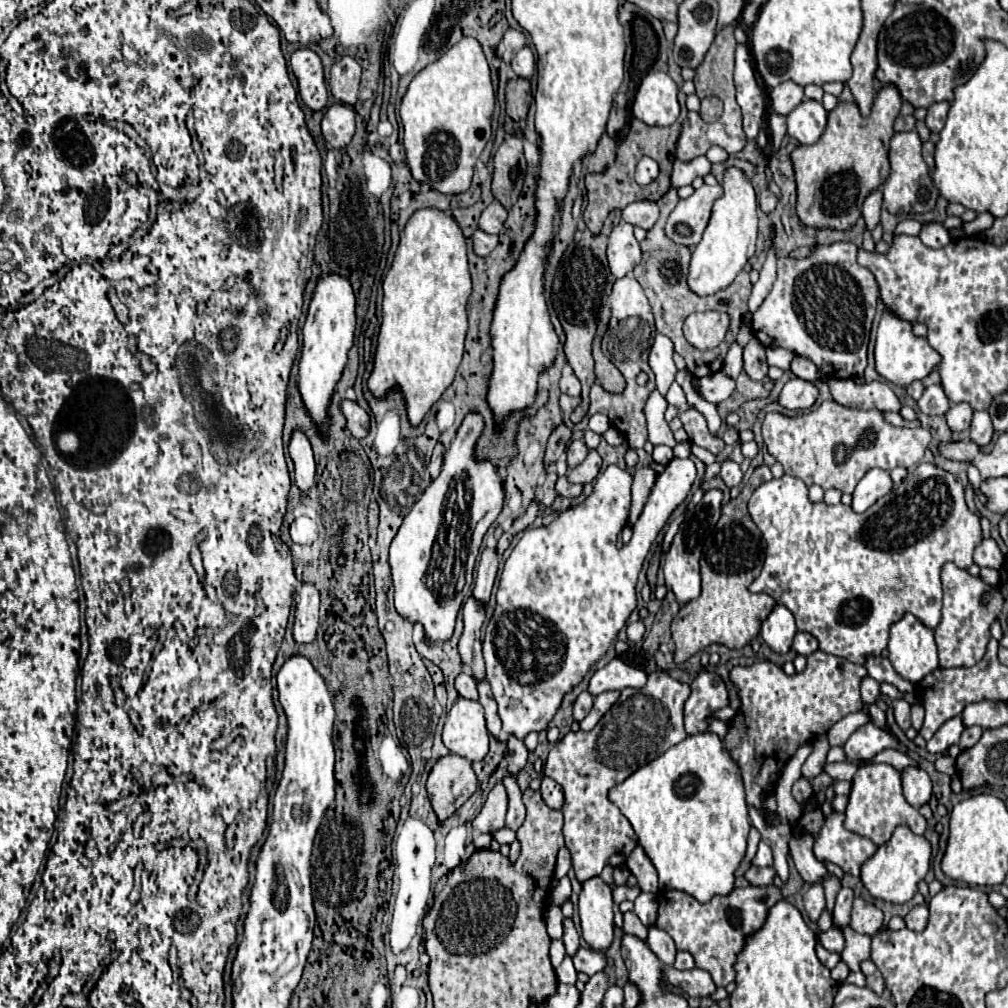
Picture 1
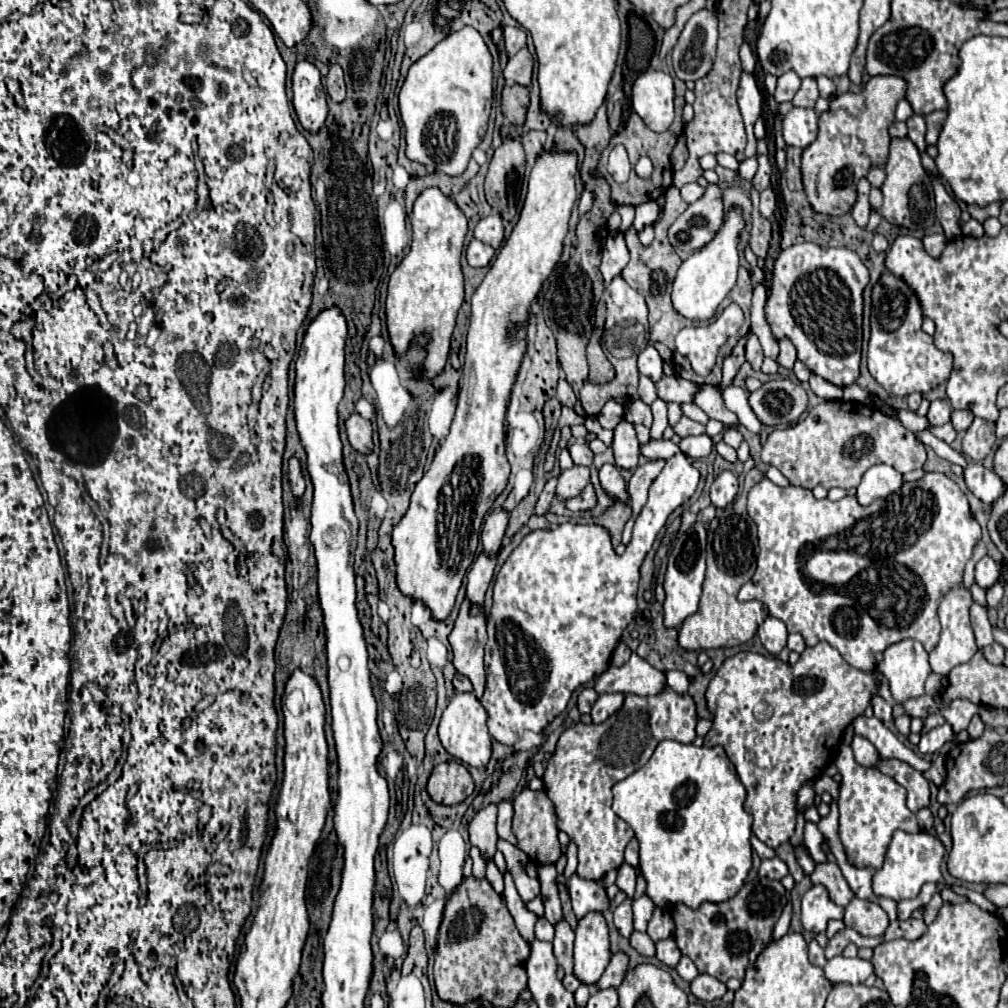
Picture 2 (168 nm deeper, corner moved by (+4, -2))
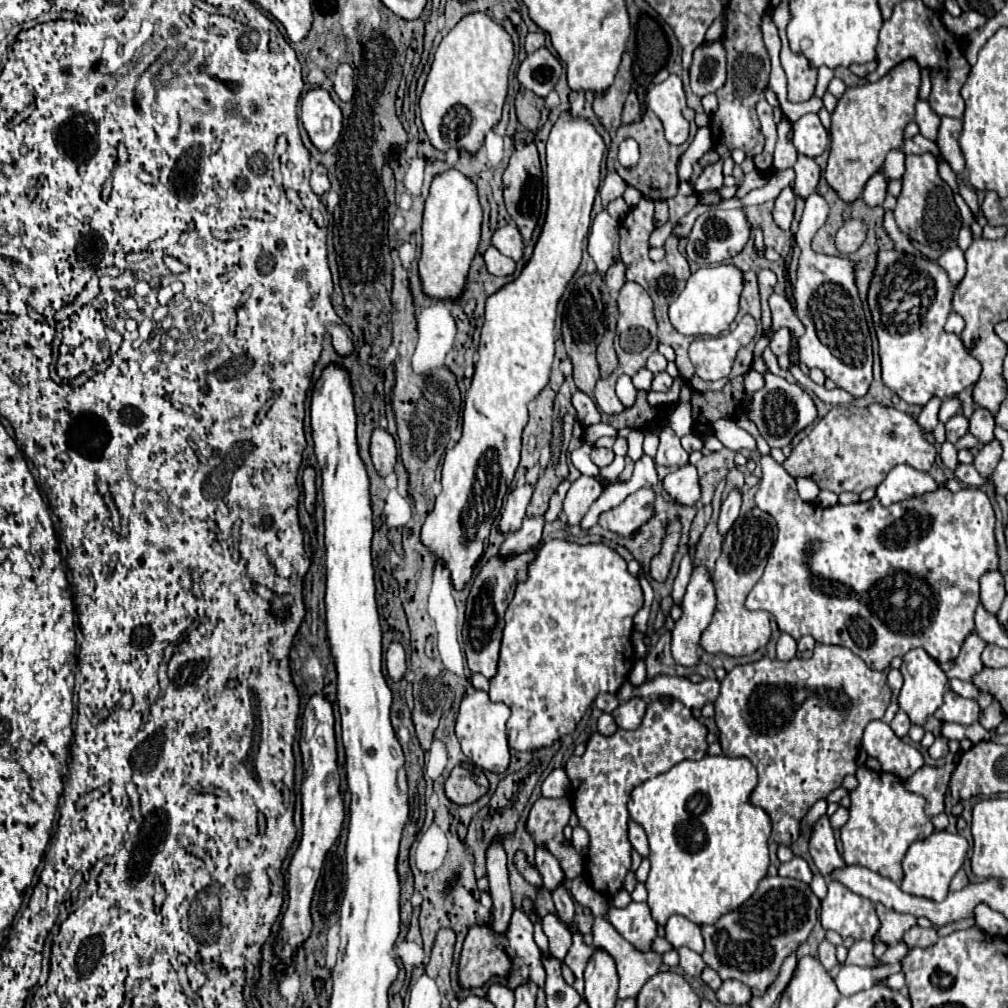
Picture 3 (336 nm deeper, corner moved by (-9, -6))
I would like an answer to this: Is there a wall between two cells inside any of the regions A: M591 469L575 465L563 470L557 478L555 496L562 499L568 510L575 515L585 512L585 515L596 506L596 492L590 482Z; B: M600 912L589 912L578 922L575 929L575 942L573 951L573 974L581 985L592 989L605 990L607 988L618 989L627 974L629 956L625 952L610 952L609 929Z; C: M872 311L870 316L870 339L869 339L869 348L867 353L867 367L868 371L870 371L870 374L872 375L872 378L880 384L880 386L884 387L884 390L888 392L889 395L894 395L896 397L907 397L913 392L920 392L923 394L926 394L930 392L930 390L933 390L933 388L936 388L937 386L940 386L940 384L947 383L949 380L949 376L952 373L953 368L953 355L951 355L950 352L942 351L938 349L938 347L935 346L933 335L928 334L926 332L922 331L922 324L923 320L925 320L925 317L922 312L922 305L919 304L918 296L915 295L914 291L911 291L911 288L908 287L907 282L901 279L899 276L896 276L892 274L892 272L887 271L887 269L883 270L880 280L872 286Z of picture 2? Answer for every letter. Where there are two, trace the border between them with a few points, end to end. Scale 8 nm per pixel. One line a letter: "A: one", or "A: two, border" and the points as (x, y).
A: two, border (589, 481), (576, 496), (564, 501)
B: two, border (612, 953), (609, 962), (594, 984), (594, 988)
C: one

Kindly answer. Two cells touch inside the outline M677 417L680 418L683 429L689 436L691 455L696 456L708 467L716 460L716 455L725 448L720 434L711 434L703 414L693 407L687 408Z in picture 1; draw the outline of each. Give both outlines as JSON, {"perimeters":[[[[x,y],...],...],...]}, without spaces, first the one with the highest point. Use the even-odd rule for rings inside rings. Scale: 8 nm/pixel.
{"perimeters":[[[[691,407],[679,413],[677,417],[680,418],[683,429],[693,444],[700,445],[714,455],[724,450],[725,443],[721,440],[720,434],[711,434],[707,421],[701,412]]],[[[689,441],[689,448],[691,455],[696,456],[696,458],[702,461],[706,467],[716,460],[716,455],[712,454],[712,452],[709,452],[707,449],[700,447],[700,445],[693,444],[692,441]]]]}

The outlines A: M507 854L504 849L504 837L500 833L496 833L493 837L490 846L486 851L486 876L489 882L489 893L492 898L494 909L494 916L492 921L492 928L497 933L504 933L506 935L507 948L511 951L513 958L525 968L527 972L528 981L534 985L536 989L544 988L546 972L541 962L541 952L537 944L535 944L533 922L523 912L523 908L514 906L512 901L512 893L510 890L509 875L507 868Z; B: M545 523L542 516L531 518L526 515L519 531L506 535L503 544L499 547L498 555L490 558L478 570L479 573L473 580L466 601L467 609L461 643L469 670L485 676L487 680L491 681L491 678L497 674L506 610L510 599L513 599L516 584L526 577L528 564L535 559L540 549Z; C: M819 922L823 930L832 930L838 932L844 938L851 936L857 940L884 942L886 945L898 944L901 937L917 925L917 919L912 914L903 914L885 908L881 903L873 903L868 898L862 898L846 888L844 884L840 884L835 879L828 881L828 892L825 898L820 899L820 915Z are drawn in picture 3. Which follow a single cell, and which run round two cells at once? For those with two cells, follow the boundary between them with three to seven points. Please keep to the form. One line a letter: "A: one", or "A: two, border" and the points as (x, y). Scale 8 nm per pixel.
A: two, border (514, 906), (509, 920), (505, 933)
B: two, border (539, 545), (536, 544), (530, 550), (513, 555), (507, 559), (498, 556)
C: two, border (874, 903), (879, 923), (875, 933), (876, 939)

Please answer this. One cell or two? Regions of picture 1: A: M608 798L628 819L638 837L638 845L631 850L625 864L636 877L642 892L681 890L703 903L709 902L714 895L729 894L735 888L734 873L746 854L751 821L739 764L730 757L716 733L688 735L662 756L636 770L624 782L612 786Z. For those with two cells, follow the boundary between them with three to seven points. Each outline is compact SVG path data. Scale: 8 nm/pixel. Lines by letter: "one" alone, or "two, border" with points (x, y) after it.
A: two, border (639, 844), (657, 872), (659, 888)

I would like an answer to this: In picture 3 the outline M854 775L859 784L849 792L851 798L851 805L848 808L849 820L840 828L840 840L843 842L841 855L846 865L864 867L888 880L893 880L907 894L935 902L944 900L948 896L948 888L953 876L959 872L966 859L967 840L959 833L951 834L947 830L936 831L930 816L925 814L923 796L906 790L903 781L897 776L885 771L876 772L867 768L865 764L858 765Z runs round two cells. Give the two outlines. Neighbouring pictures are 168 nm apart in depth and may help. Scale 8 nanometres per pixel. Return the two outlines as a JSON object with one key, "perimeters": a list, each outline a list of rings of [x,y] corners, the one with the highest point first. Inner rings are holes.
{"perimeters":[[[[861,764],[854,775],[859,784],[849,792],[849,820],[840,828],[842,858],[846,865],[867,868],[899,885],[904,876],[901,861],[909,845],[917,840],[924,840],[936,831],[930,816],[925,814],[925,799],[906,790],[903,781],[889,772],[876,772]]],[[[947,830],[933,831],[931,836],[909,845],[901,861],[904,876],[899,888],[907,894],[928,898],[935,902],[944,900],[948,896],[949,884],[953,876],[962,868],[967,852],[967,840],[959,833],[951,834]]]]}

